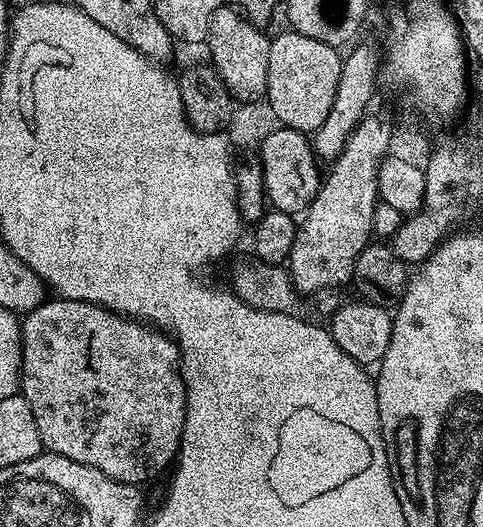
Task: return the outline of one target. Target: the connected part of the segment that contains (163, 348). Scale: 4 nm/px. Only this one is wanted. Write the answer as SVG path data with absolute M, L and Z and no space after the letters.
M62 297L48 298L40 307L26 312L21 319L23 333L23 374L21 376L21 394L23 400L33 409L33 421L37 421L37 433L41 433L44 448L50 454L69 457L81 465L89 465L118 483L143 485L146 479L159 475L174 464L179 453L179 442L183 436L183 426L187 420L187 386L183 384L179 346L170 335L148 325L118 315L104 307L98 307L85 301L73 301Z

